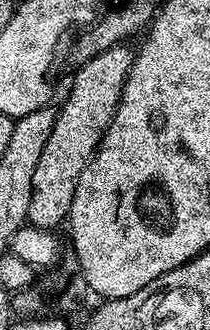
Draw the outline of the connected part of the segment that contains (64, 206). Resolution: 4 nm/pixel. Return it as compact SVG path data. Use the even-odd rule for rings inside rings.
M119 44L101 50L96 56L85 59L82 67L74 74L74 83L70 86L70 95L62 102L62 107L57 107L52 124L52 136L48 136L48 144L44 144L44 152L37 161L36 172L33 173L32 202L28 207L28 222L31 226L39 226L45 230L57 231L58 225L65 223L70 216L72 200L76 196L76 188L84 168L93 159L102 142L102 131L110 127L112 116L118 107L122 89L126 83L128 72L134 63L135 51L129 50L129 45Z

